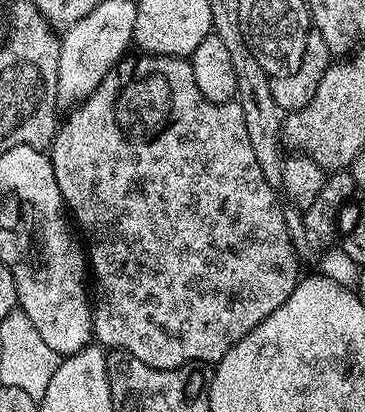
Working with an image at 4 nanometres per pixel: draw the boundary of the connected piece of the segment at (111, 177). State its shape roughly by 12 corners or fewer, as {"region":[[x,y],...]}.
{"region":[[120,60],[50,146],[92,331],[215,363],[301,272],[242,107]]}

